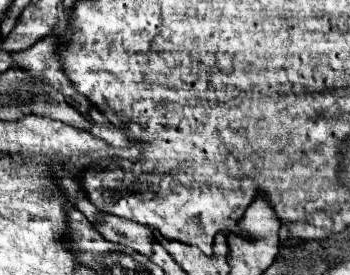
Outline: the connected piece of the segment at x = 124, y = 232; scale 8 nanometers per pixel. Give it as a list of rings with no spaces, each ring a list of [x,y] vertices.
[[[104,212],[92,224],[94,224],[94,228],[98,228],[98,232],[102,232],[102,236],[106,236],[106,240],[126,244],[126,246],[134,248],[136,252],[150,256],[152,244],[154,244],[154,234],[148,226],[142,226],[138,222],[134,224],[130,220],[124,220],[124,218],[112,216],[112,214],[104,214]]]

